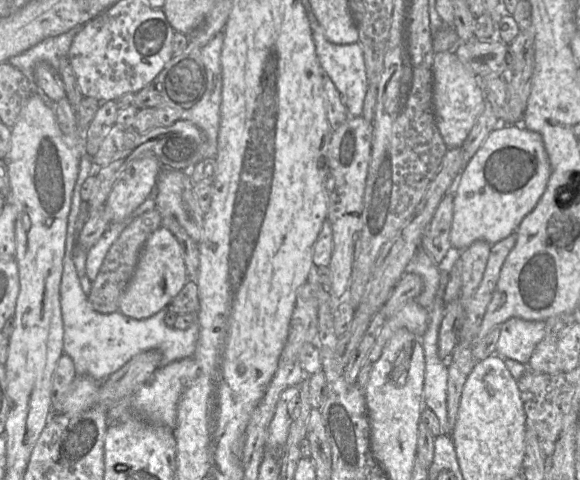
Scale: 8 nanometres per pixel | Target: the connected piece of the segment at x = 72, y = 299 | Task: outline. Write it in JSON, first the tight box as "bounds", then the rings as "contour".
{"bounds":[60,155,200,381],"contour":[[[83,155],[80,160],[79,172],[73,189],[71,208],[68,215],[65,254],[60,283],[60,308],[64,329],[63,353],[72,359],[78,376],[89,376],[95,381],[103,381],[119,370],[135,355],[147,350],[154,349],[161,353],[160,366],[192,357],[196,349],[200,327],[197,313],[194,321],[187,329],[178,330],[165,324],[164,317],[167,308],[163,308],[147,319],[136,320],[125,316],[119,311],[102,314],[95,311],[90,305],[88,295],[84,294],[76,273],[72,260],[72,248],[75,244],[75,224],[82,203],[80,196],[81,187],[90,175],[90,170],[95,170],[95,168],[96,165],[91,158]]]}

